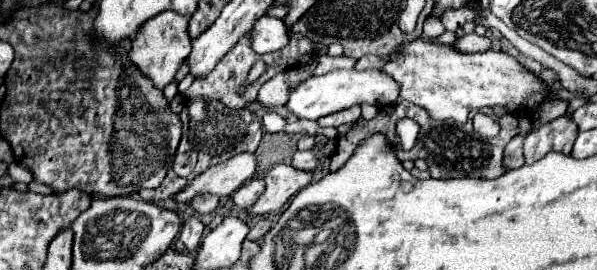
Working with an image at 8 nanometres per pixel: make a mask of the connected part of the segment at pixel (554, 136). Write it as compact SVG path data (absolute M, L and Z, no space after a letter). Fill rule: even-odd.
M568 115L558 117L556 121L548 123L548 125L542 125L540 129L528 133L528 137L524 139L526 163L532 165L550 151L570 155L576 135L578 135L578 127Z

